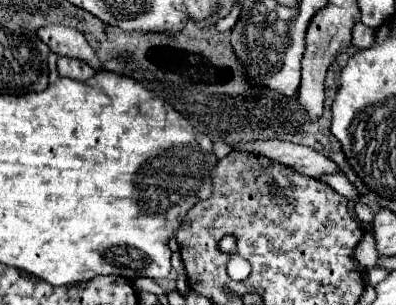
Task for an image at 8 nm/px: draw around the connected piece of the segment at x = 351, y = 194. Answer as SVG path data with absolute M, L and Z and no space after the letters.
M334 174L323 176L318 180L326 183L340 195L346 197L348 200L359 201L359 194L356 188L351 185L348 179L343 174Z

